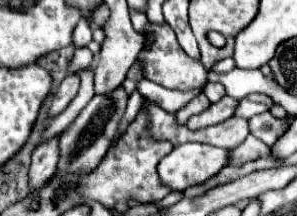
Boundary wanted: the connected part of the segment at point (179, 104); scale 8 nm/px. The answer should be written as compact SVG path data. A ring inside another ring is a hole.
M147 78L137 82L137 90L151 102L159 104L165 112L177 112L179 108L183 108L191 98L195 98L197 94L203 92L203 88L199 90L189 90L189 92L179 92L179 90L167 90L163 86L157 86L155 82L149 82Z

